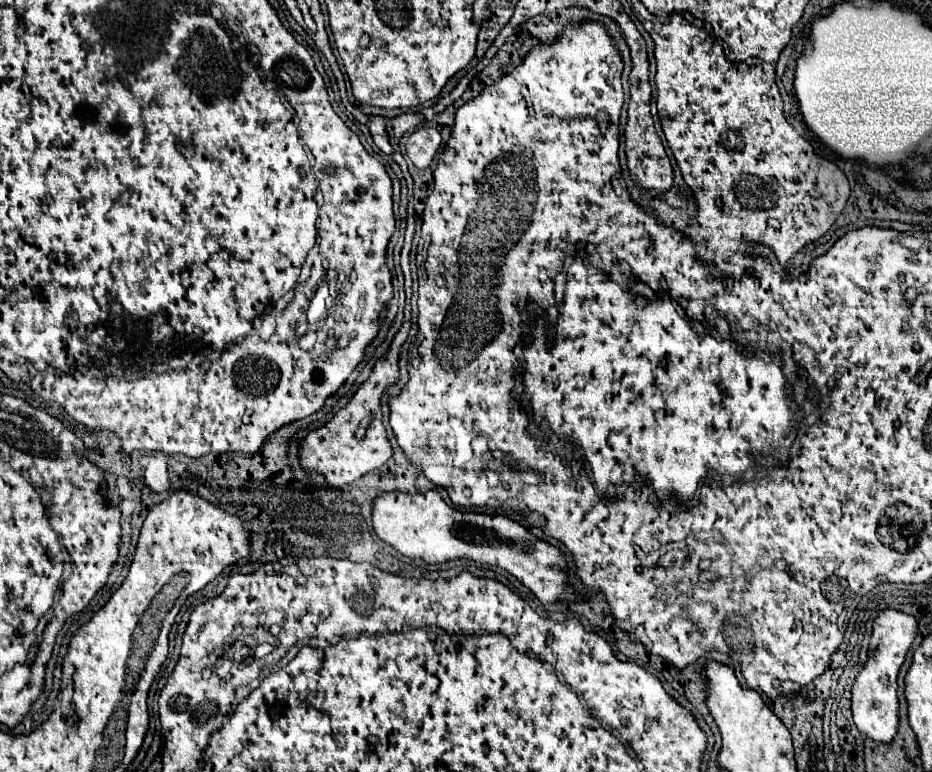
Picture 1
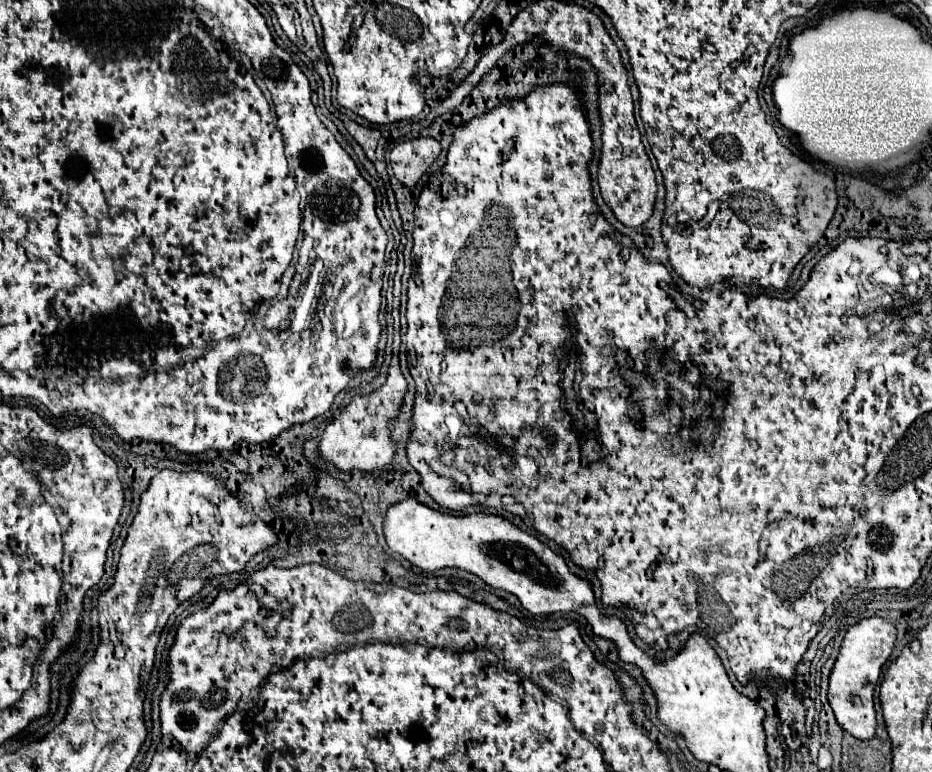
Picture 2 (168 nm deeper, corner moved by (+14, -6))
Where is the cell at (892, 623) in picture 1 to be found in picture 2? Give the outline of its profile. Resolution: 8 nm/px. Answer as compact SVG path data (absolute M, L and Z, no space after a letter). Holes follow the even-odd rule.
M872 616L854 624L840 646L840 656L830 674L830 690L828 702L834 710L834 716L842 730L852 734L858 740L872 740L876 726L874 712L874 688L882 674L882 666L890 658L896 642L896 628L884 618Z

